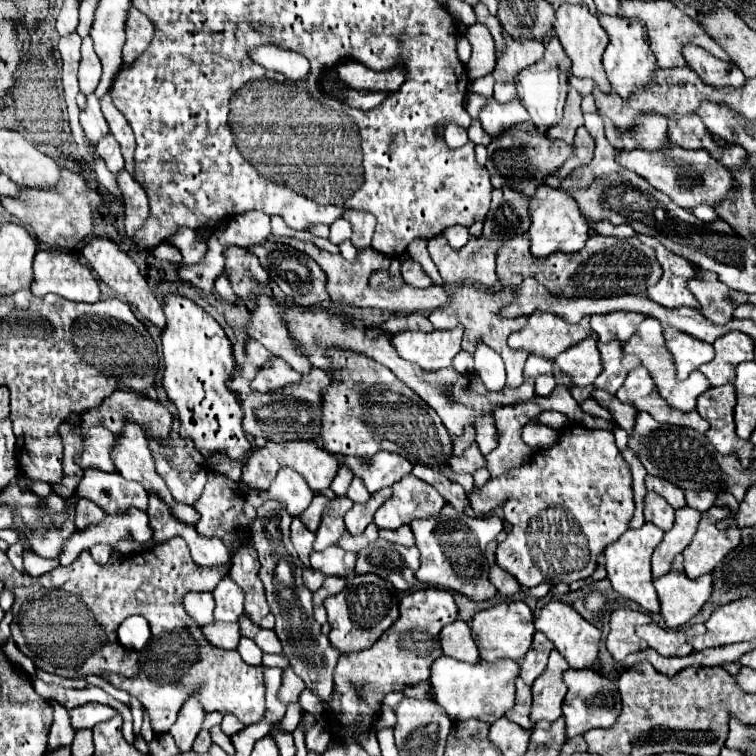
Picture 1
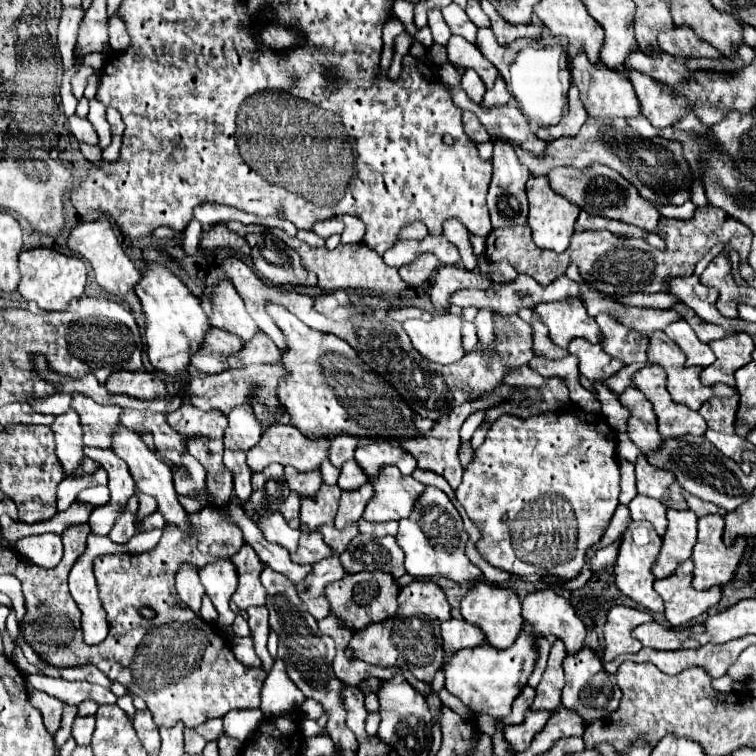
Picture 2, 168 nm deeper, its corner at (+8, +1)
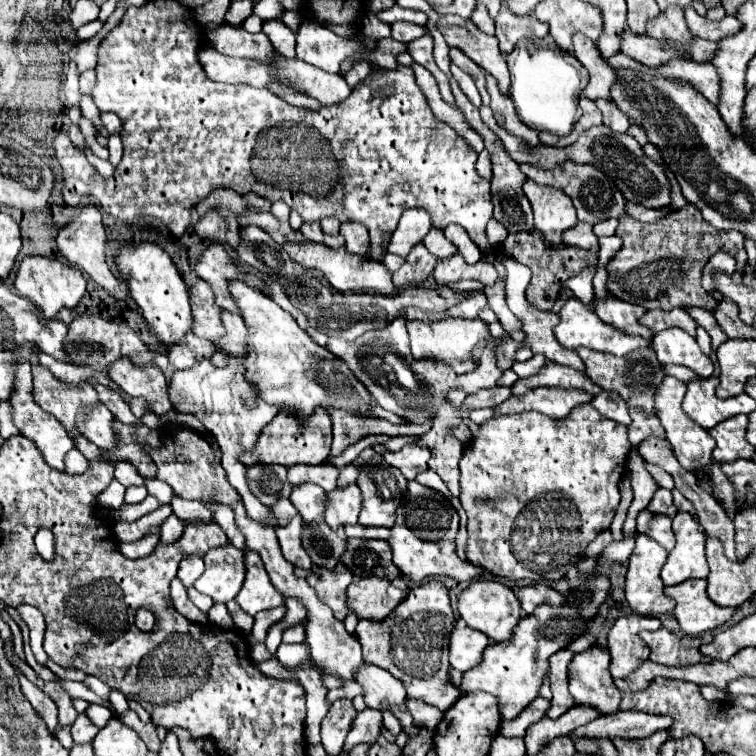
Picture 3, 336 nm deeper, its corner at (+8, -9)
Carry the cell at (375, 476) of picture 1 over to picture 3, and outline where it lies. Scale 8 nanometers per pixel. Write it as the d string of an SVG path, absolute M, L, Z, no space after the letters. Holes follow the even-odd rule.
M413 444L403 446L399 452L385 452L383 458L389 466L395 466L403 472L407 480L413 480L419 472L427 470L427 460L431 452L427 448L419 448Z

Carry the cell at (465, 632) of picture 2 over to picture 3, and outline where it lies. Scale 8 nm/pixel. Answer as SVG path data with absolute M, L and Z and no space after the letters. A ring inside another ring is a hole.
M455 628L449 638L449 662L451 668L465 672L481 662L483 650L489 646L489 638L473 628Z

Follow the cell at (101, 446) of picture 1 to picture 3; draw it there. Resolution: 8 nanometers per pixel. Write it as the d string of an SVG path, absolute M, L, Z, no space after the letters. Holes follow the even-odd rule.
M19 362L17 364L17 374L15 374L15 392L11 396L11 406L13 406L13 422L19 428L19 432L27 438L31 438L37 448L41 450L45 462L49 466L53 466L59 472L65 472L65 456L67 452L75 446L73 440L69 438L67 430L63 428L63 424L59 424L59 420L55 420L55 416L51 416L49 412L43 412L39 408L39 404L35 404L33 394L31 394L31 364L29 362Z

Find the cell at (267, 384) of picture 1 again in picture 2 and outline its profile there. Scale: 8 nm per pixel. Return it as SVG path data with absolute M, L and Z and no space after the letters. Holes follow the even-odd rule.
M261 330L243 344L243 348L237 352L239 360L243 364L277 364L279 362L279 348L275 342L263 334Z

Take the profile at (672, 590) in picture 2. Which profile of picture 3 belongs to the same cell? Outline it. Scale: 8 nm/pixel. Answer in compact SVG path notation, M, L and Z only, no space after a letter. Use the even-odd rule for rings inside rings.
M685 580L683 584L665 588L665 596L671 596L677 604L673 612L675 620L689 636L717 628L733 616L733 608L723 608L711 602L705 588L707 580Z

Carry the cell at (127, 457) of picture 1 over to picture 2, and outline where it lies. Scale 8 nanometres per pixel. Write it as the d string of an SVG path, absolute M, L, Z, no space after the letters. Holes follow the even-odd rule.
M79 392L71 394L71 408L79 414L83 426L83 444L111 448L111 434L117 430L121 408L97 404Z

